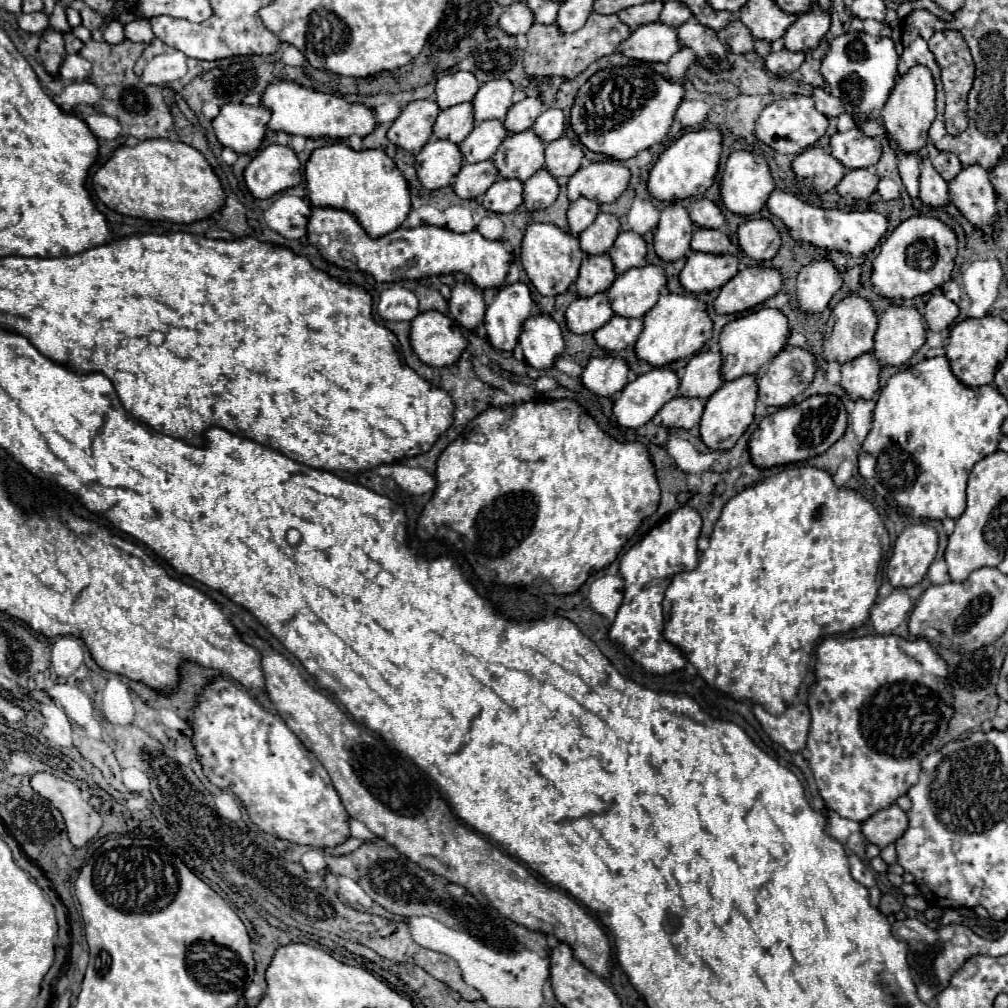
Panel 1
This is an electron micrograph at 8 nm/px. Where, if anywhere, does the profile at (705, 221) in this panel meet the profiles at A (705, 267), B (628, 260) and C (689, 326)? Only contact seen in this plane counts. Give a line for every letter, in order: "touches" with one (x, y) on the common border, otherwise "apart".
A: apart
B: apart
C: apart

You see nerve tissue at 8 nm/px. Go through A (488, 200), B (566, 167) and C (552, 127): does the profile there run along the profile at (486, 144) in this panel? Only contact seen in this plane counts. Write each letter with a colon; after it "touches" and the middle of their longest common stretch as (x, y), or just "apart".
A: apart
B: apart
C: apart

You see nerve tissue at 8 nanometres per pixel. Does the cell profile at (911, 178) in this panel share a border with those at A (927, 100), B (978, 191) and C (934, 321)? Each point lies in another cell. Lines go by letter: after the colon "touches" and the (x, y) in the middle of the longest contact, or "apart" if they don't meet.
A: touches (907, 152)
B: apart
C: apart

